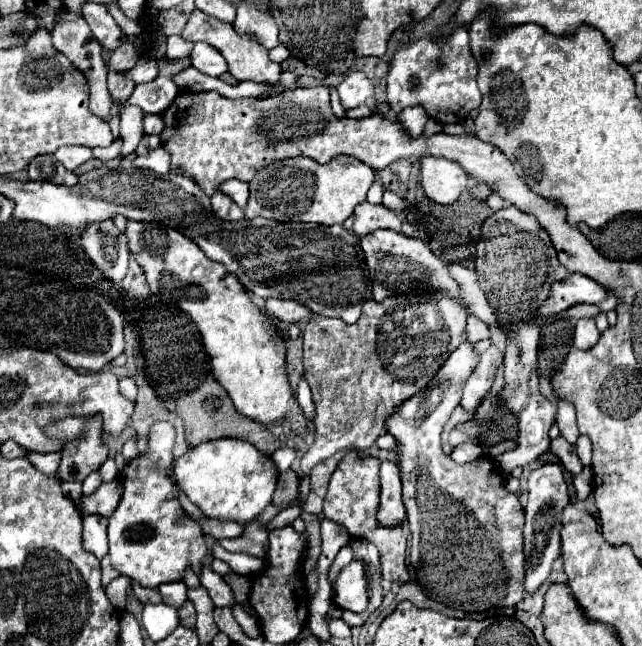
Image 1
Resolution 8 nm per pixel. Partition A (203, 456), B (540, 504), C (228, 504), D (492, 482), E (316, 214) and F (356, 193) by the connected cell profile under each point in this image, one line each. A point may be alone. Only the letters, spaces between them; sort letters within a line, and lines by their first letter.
A C
B
D
E F

